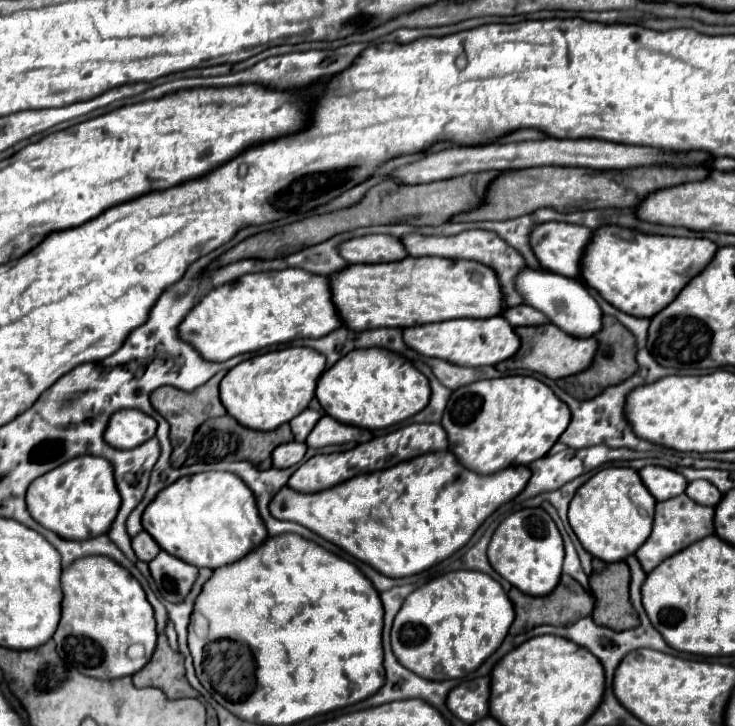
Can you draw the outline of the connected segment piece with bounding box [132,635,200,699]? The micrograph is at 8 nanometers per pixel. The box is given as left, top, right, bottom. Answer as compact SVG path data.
M166 635L158 637L158 647L146 667L132 677L136 687L158 687L170 699L200 697L184 677L184 657L170 649Z

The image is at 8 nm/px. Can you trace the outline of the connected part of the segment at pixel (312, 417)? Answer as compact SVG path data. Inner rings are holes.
M306 409L306 411L300 413L298 417L294 417L294 419L290 421L290 427L292 427L294 439L302 443L302 441L308 437L308 433L314 429L314 425L318 423L320 417L322 417L322 415L320 415L318 411L314 411L314 409Z

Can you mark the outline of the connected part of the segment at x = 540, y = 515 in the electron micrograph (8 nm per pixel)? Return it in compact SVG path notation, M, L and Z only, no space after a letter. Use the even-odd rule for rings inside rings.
M542 507L520 509L506 517L494 531L488 545L488 559L496 573L504 577L510 585L526 595L544 597L550 595L560 583L564 545L552 517Z

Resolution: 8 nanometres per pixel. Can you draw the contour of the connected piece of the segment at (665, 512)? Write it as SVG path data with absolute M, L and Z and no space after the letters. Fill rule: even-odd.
M684 493L678 497L672 497L664 503L656 505L656 517L654 517L654 529L652 535L646 539L646 543L636 551L636 557L646 573L656 569L666 557L686 549L686 545L692 545L694 541L708 537L714 533L714 509L712 507L702 507L694 503L690 497Z

